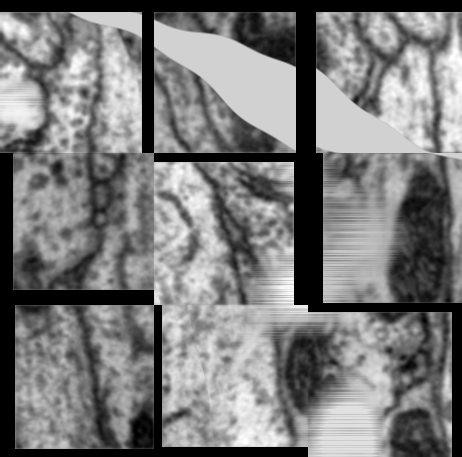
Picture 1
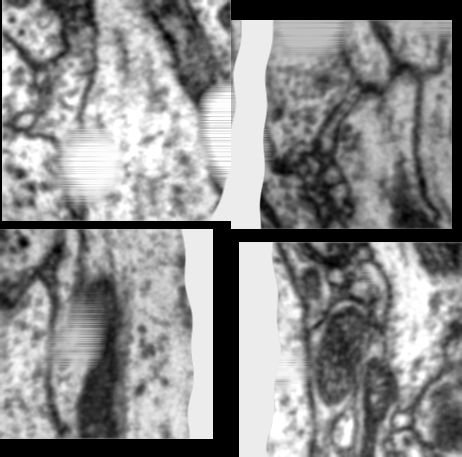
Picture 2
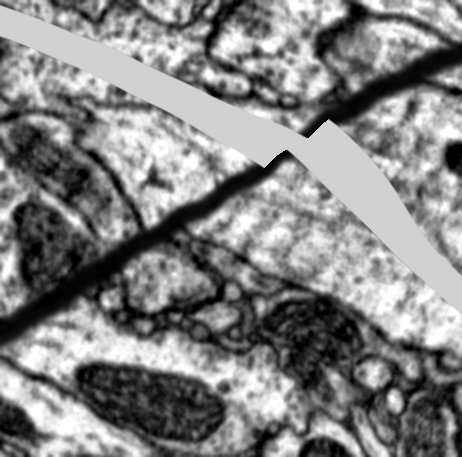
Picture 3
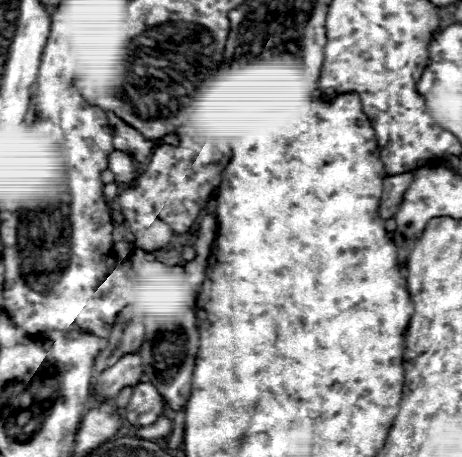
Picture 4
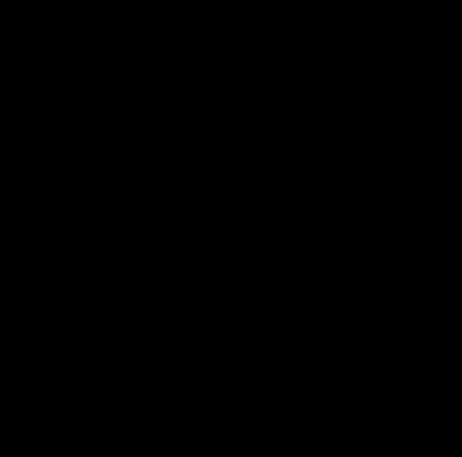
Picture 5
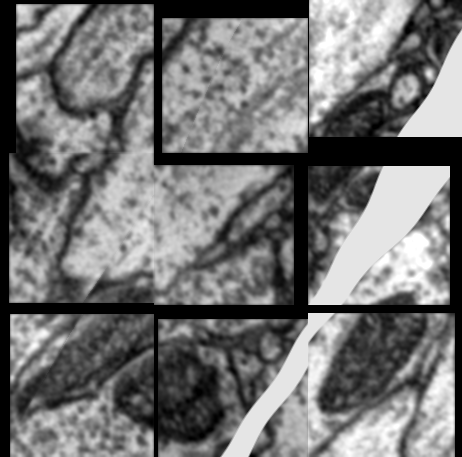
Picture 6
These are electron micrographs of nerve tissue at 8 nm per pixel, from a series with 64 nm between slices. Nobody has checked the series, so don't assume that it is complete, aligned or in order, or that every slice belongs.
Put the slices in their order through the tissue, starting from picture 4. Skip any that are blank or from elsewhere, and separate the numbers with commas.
4, 6, 3, 1, 2

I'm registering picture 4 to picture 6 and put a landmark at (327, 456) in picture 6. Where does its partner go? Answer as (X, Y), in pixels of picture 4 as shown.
(19, 111)

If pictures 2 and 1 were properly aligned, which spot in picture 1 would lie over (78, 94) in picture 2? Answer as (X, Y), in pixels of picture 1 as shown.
(88, 113)

